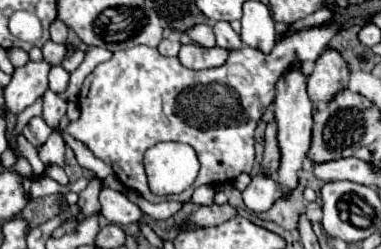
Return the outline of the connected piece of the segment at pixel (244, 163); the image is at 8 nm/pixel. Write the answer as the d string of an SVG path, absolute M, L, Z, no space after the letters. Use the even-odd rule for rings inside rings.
M330 21L322 27L312 27L304 31L290 33L286 39L278 41L276 47L280 47L280 53L276 49L270 55L260 53L258 49L252 47L242 47L238 51L232 51L226 59L224 65L214 67L214 69L204 69L204 71L192 71L186 69L178 57L162 57L158 49L146 47L146 45L136 45L126 51L116 51L108 61L96 65L96 69L84 79L82 91L78 95L78 107L80 107L80 117L78 121L72 121L64 127L64 133L72 135L76 141L84 143L98 159L108 163L116 177L124 183L124 187L138 191L144 199L152 203L160 201L186 201L194 193L196 187L200 185L220 185L234 181L240 173L250 173L254 165L254 131L256 125L266 111L266 107L274 101L276 93L276 83L286 75L292 67L304 65L308 61L316 61L322 51L326 51L330 39L342 31L342 23ZM174 117L182 121L182 125L174 125ZM162 141L178 141L178 143L188 143L198 155L200 161L200 173L192 187L188 187L180 195L168 195L168 197L158 197L150 191L148 179L144 173L144 163L142 157L146 149L150 149L156 143Z

